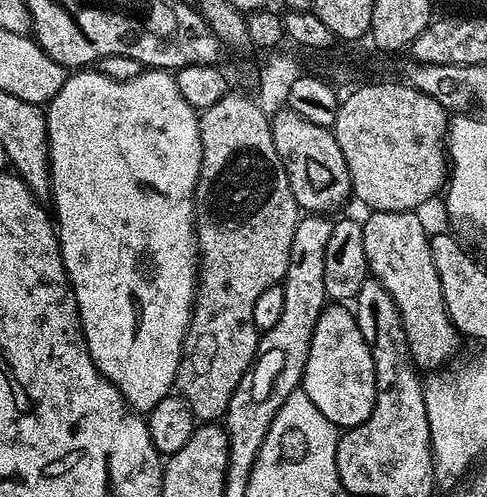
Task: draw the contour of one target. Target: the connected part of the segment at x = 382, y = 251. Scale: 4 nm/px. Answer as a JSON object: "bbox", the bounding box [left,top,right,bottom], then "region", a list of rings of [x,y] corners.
{"bbox":[363,211,461,370],"region":[[[371,211],[366,215],[363,230],[370,276],[380,281],[385,291],[389,291],[399,314],[403,316],[411,360],[415,362],[416,370],[438,370],[446,366],[446,361],[454,355],[461,342],[461,334],[449,319],[443,302],[437,267],[433,267],[429,232],[418,217],[420,214],[415,211]]]}

